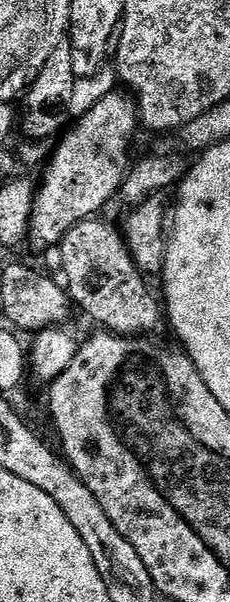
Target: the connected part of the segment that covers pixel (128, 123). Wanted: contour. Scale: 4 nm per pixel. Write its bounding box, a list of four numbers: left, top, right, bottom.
[27,92,139,250]

